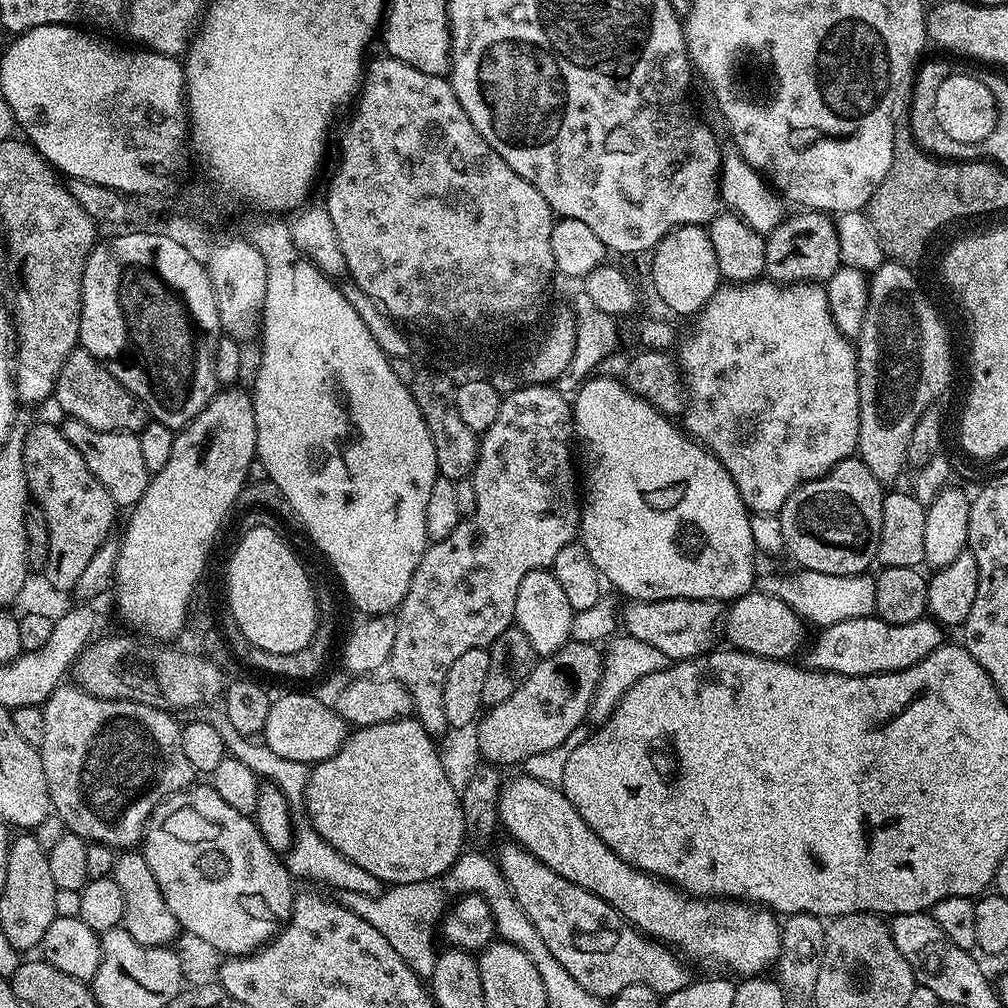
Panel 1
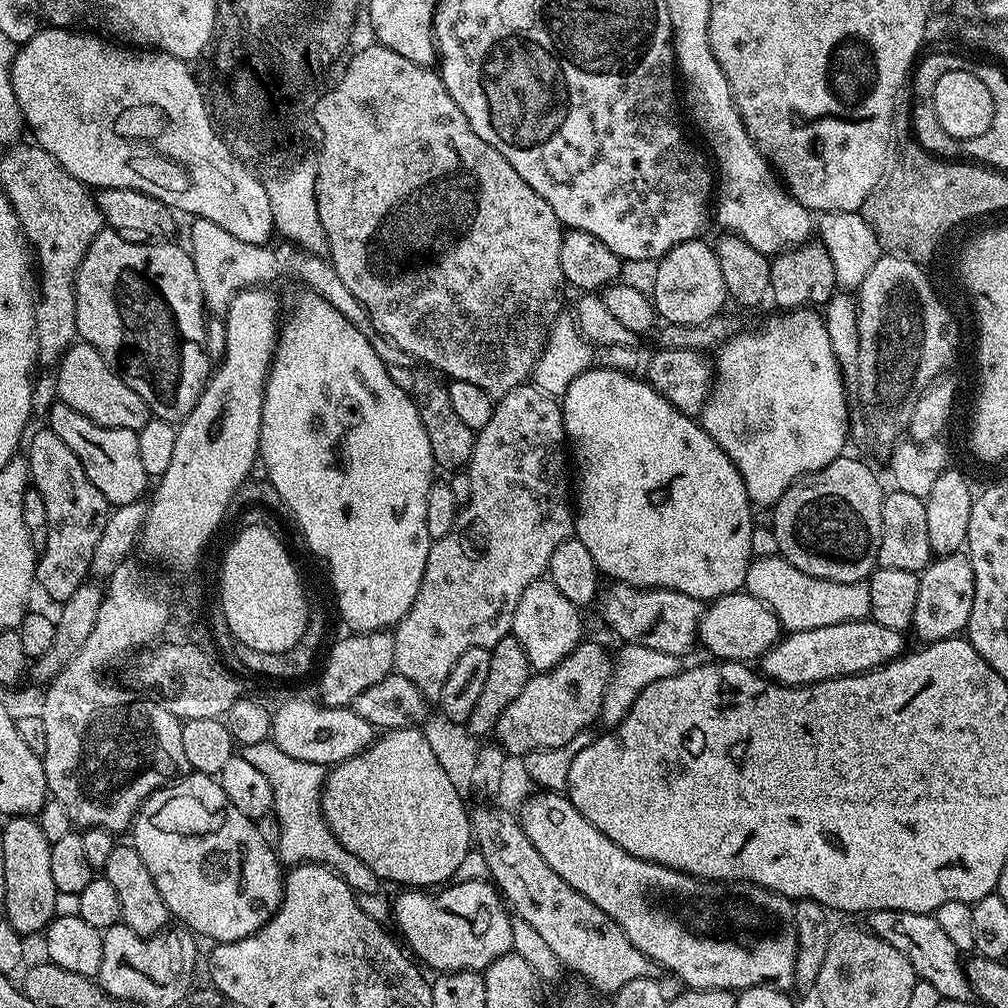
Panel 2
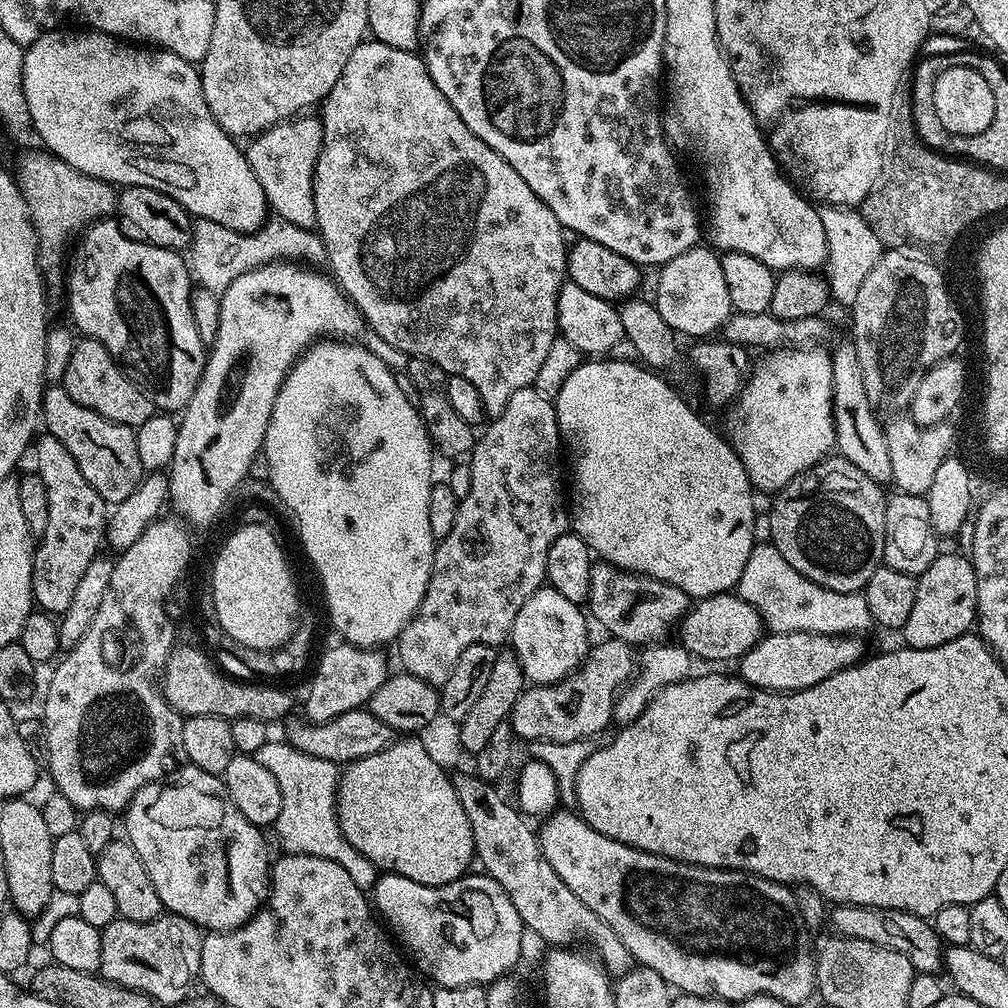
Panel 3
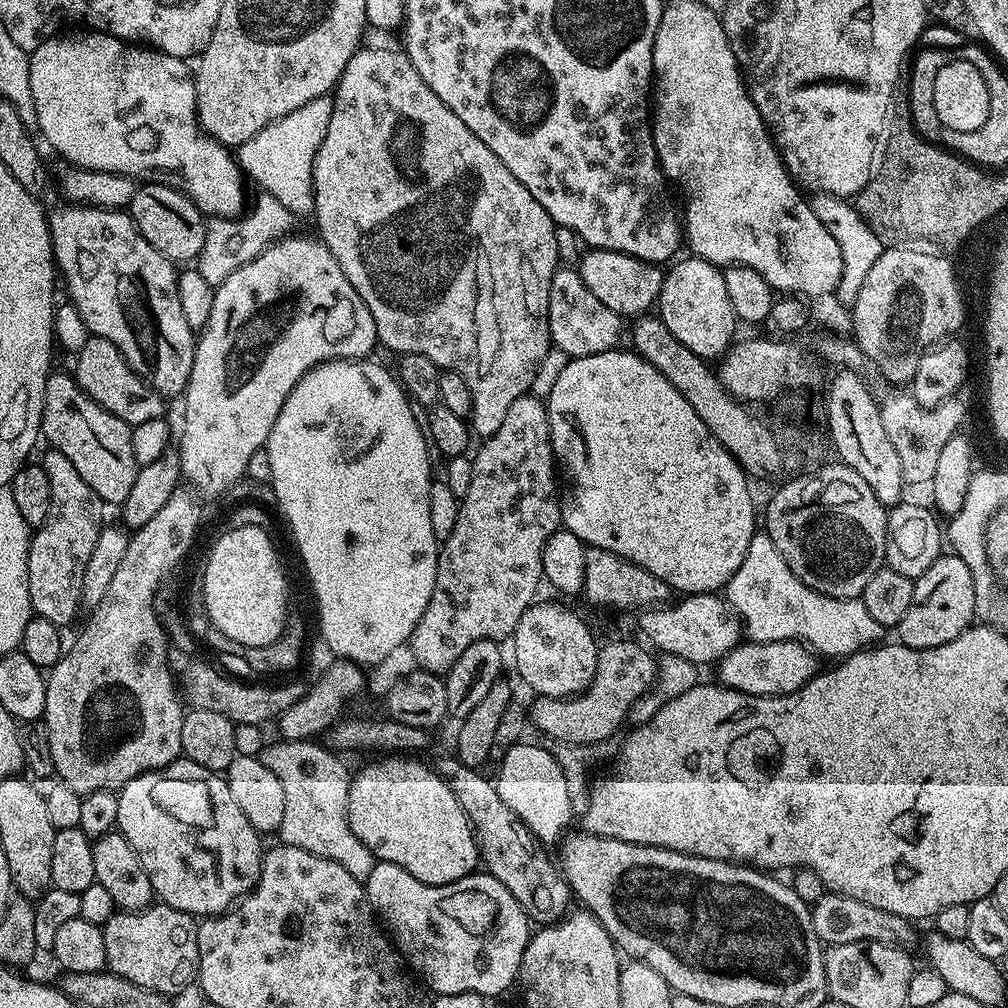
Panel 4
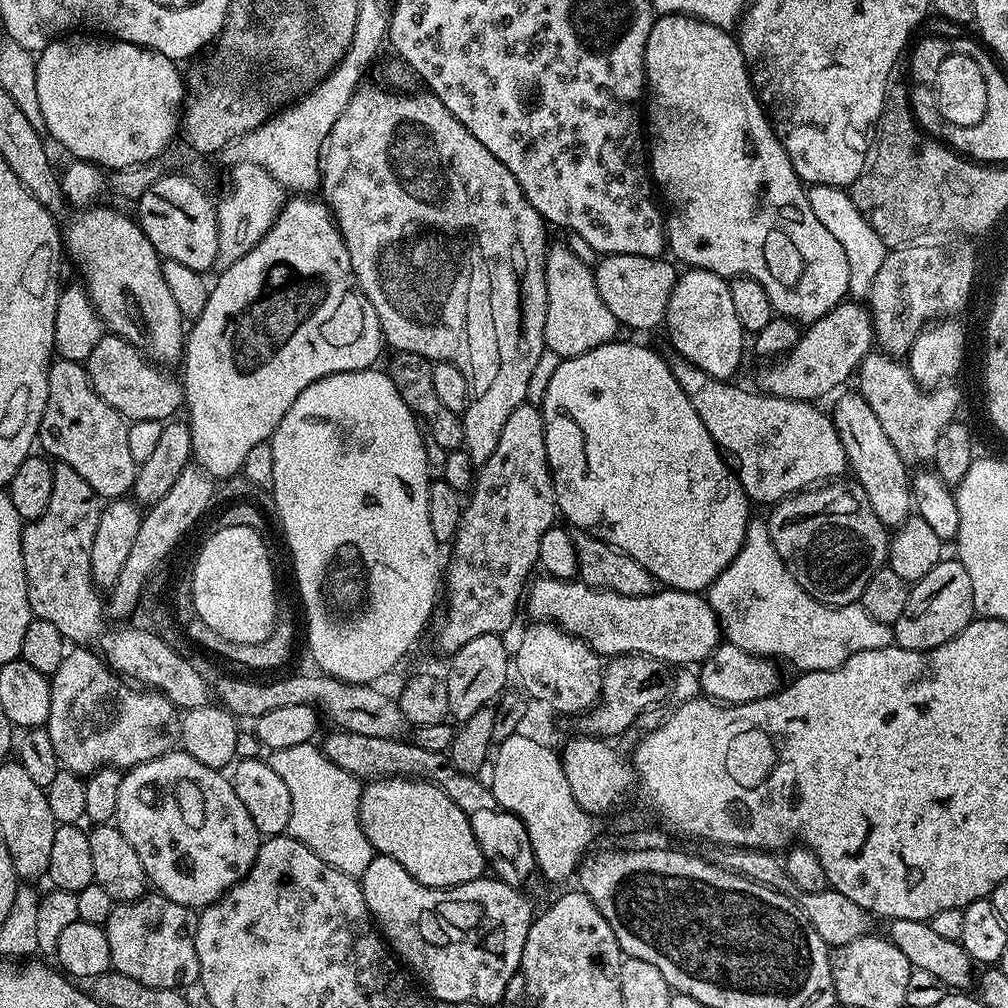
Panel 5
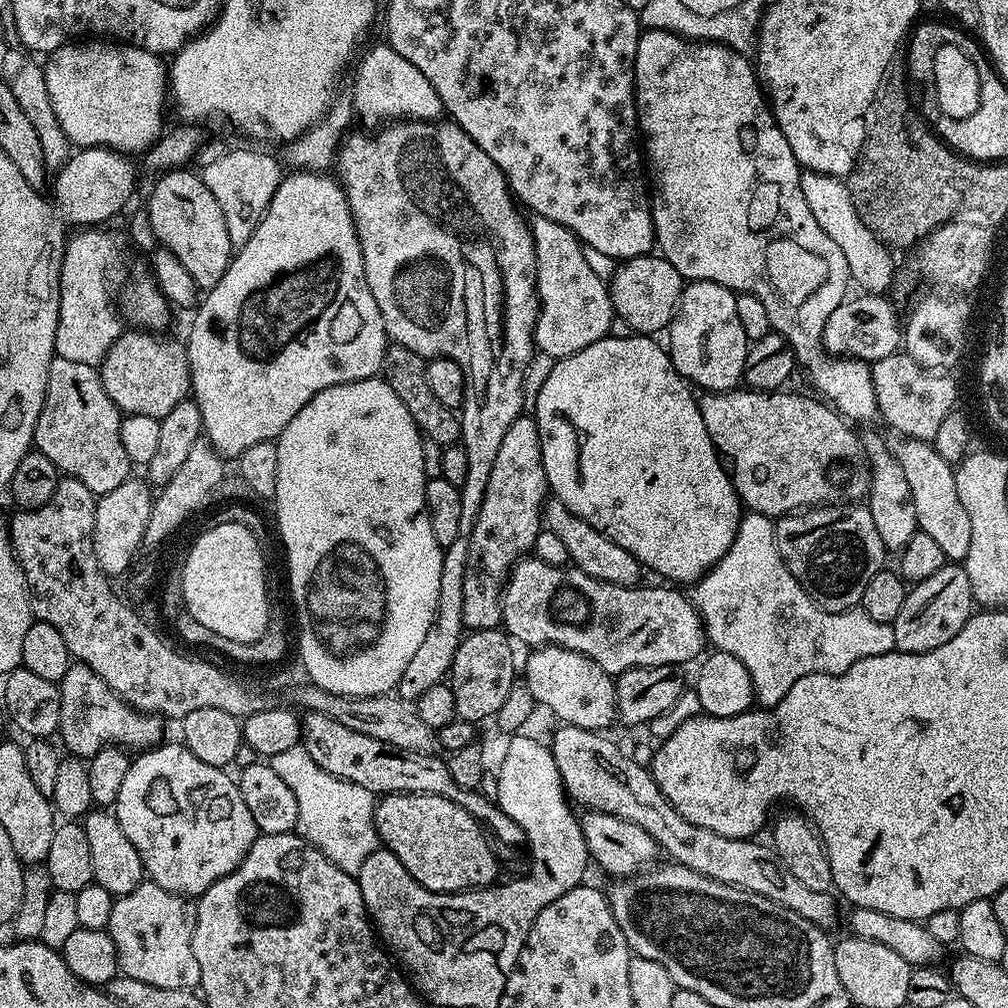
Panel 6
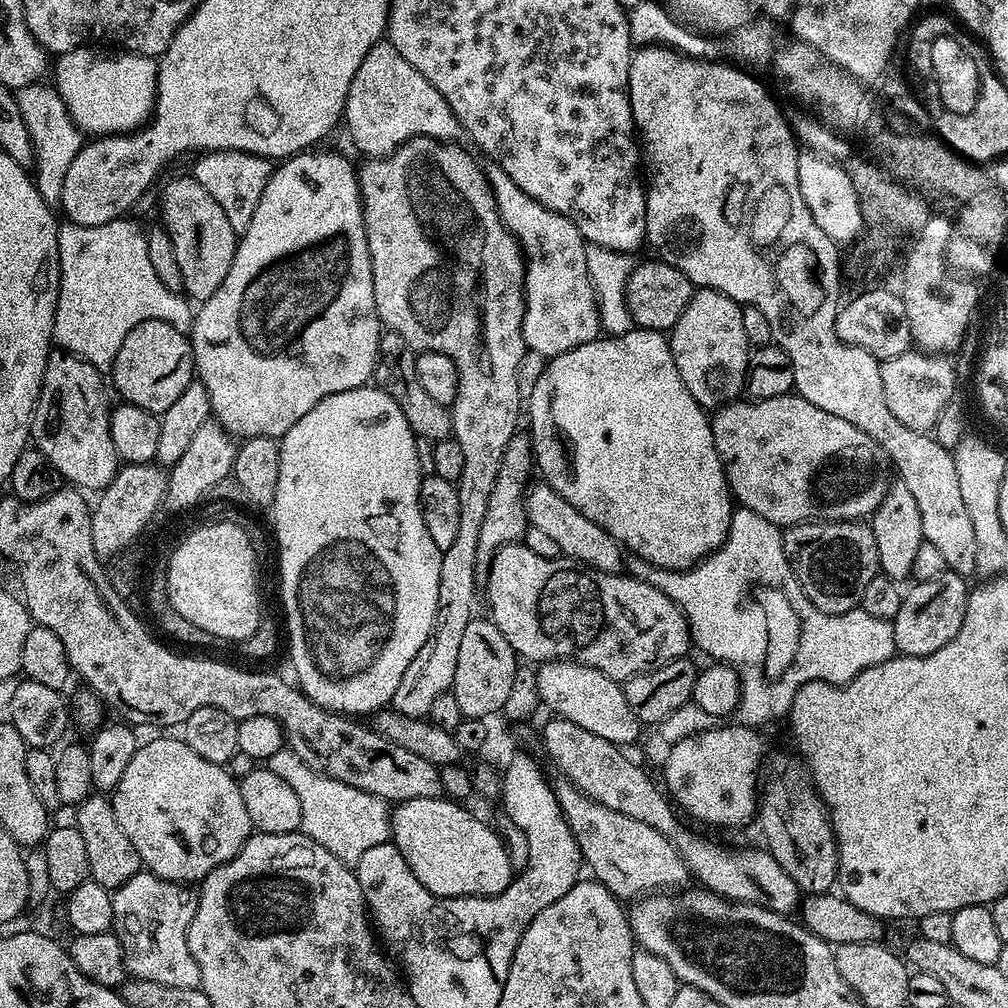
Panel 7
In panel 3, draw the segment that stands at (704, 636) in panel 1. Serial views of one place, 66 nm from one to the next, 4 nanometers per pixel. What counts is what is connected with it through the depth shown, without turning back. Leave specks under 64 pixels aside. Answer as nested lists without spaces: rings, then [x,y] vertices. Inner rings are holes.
[[[593,563],[590,574],[590,594],[586,601],[587,611],[592,611],[591,619],[605,628],[607,635],[633,646],[652,646],[664,642],[668,635],[684,619],[690,607],[690,597],[653,576],[639,572],[625,572],[612,564]]]

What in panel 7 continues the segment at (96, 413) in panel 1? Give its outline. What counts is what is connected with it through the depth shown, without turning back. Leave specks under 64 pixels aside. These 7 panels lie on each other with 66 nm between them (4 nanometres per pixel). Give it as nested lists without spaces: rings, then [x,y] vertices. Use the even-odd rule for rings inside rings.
[[[147,320],[134,326],[134,330],[126,334],[126,339],[123,340],[122,347],[114,358],[110,373],[111,387],[114,392],[116,387],[119,399],[123,403],[142,406],[142,410],[157,414],[170,410],[170,406],[193,379],[191,339],[161,320]]]

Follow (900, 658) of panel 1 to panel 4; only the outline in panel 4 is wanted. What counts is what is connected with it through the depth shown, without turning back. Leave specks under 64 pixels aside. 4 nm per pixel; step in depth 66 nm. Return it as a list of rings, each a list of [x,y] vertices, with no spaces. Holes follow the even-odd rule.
[[[749,639],[736,645],[734,650],[730,650],[718,662],[720,668],[719,683],[725,688],[733,688],[742,694],[751,696],[790,696],[796,693],[806,682],[810,682],[821,671],[822,665],[817,653],[813,652],[807,644],[799,640],[767,640],[758,642]]]

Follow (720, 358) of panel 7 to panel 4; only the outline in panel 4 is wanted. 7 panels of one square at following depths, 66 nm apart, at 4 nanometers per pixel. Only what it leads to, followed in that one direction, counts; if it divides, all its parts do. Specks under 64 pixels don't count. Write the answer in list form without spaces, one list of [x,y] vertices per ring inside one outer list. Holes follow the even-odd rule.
[[[689,255],[687,259],[677,259],[665,271],[658,301],[658,319],[682,346],[686,346],[686,350],[711,361],[723,356],[732,347],[738,321],[726,294],[723,271],[697,256]]]

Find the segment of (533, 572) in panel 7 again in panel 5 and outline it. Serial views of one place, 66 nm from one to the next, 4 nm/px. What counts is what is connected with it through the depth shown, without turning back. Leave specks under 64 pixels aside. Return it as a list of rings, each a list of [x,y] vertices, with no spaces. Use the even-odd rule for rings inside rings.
[[[541,575],[541,580],[533,579],[526,589],[526,612],[536,622],[557,624],[572,636],[586,642],[601,658],[614,656],[649,656],[662,660],[669,666],[676,664],[699,665],[722,643],[722,627],[719,617],[708,600],[698,592],[680,592],[677,588],[653,590],[645,596],[627,596],[617,592],[607,592],[605,588],[591,588],[579,578],[559,580],[553,576]]]

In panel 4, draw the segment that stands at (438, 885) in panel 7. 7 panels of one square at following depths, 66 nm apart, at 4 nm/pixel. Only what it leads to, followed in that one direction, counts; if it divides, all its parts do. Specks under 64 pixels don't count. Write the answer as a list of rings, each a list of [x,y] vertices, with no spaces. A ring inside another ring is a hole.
[[[392,754],[384,759],[388,760],[368,764],[351,777],[348,817],[358,842],[365,844],[377,861],[402,866],[418,882],[449,884],[473,875],[481,863],[480,849],[450,786],[420,758]]]

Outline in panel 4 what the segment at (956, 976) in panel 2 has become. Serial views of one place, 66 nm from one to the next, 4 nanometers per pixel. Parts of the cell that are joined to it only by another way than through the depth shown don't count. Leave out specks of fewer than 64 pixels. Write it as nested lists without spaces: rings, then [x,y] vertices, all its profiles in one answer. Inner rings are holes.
[[[825,891],[824,895],[819,896],[816,903],[811,905],[811,910],[814,934],[818,934],[820,943],[825,946],[846,942],[882,942],[905,950],[912,950],[915,944],[917,947],[917,925],[913,921],[902,918],[898,914],[890,914],[890,910],[878,910],[878,906],[858,902],[858,898]]]

